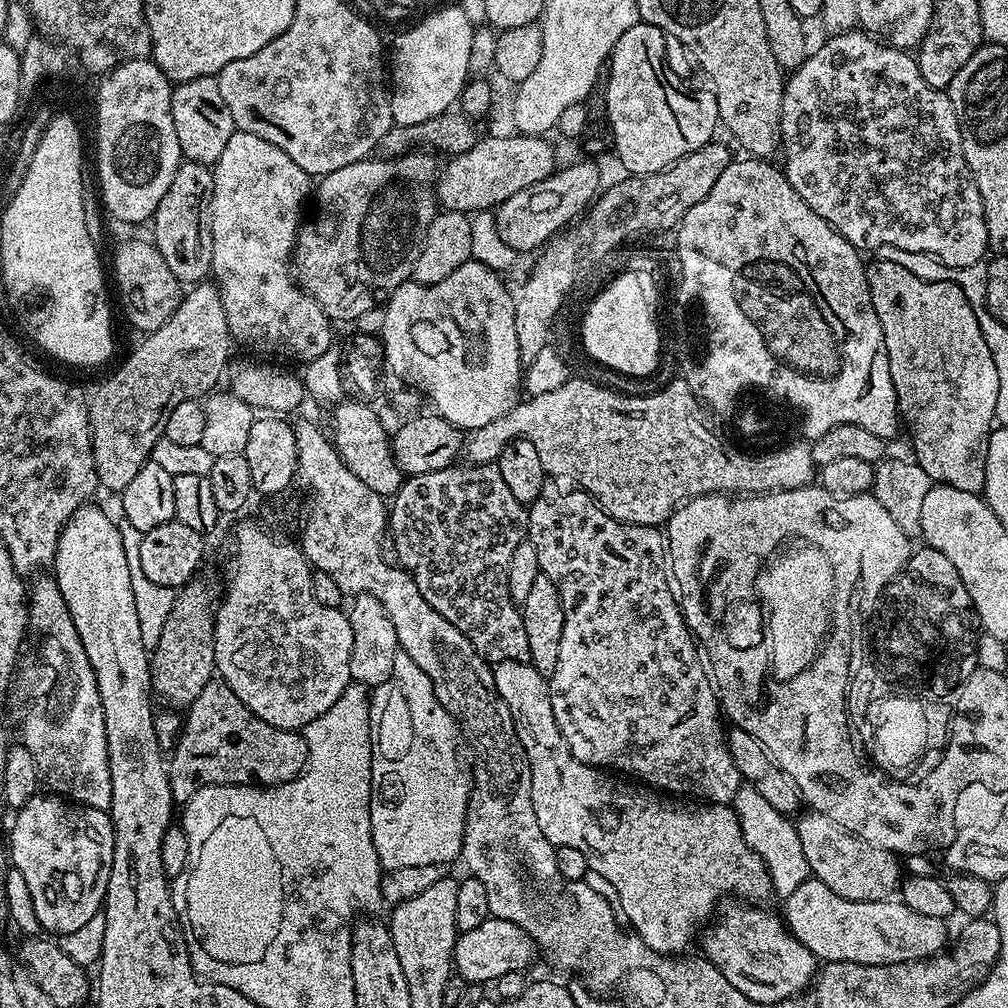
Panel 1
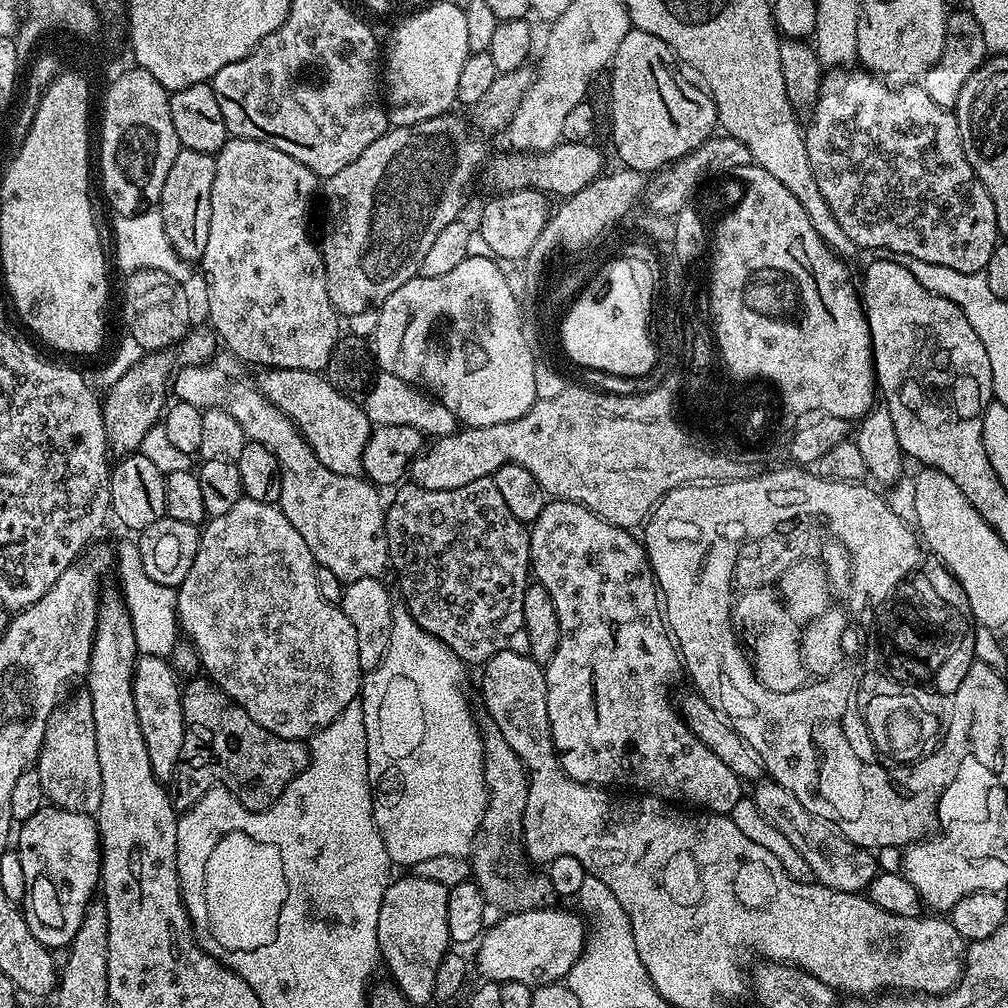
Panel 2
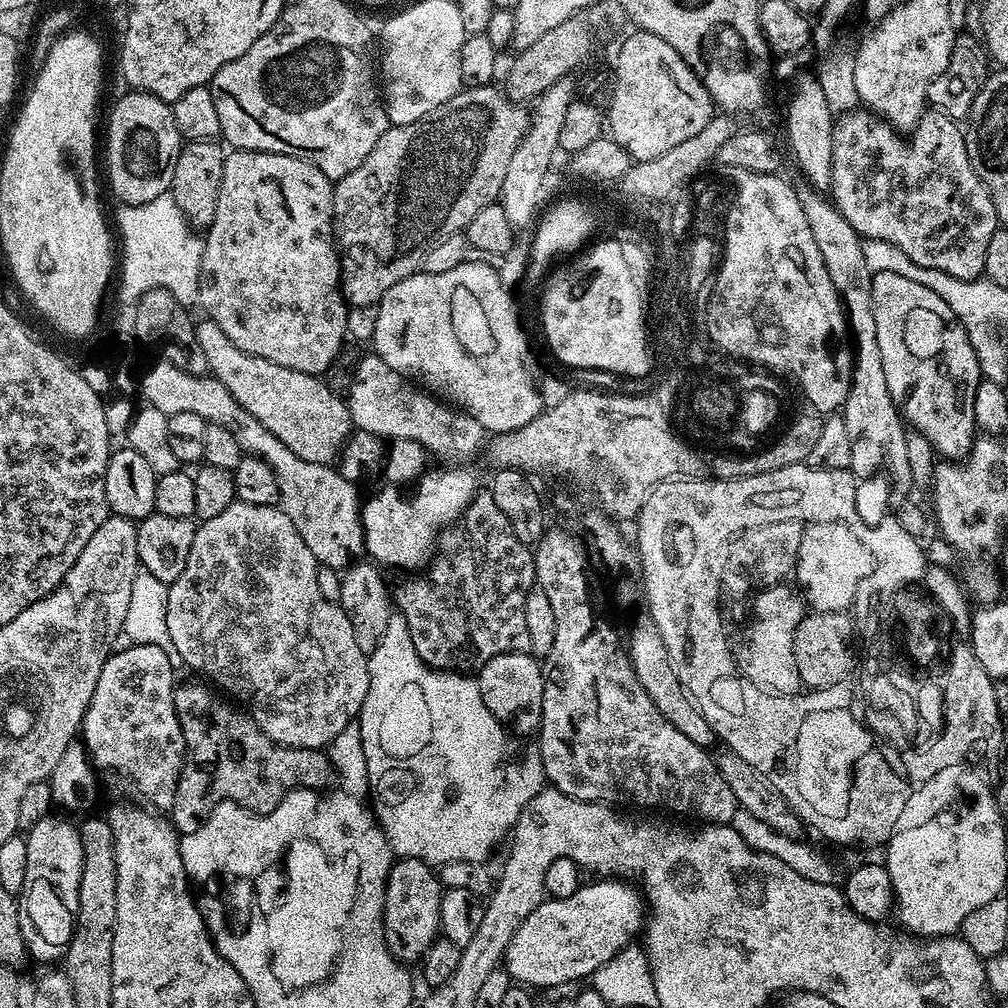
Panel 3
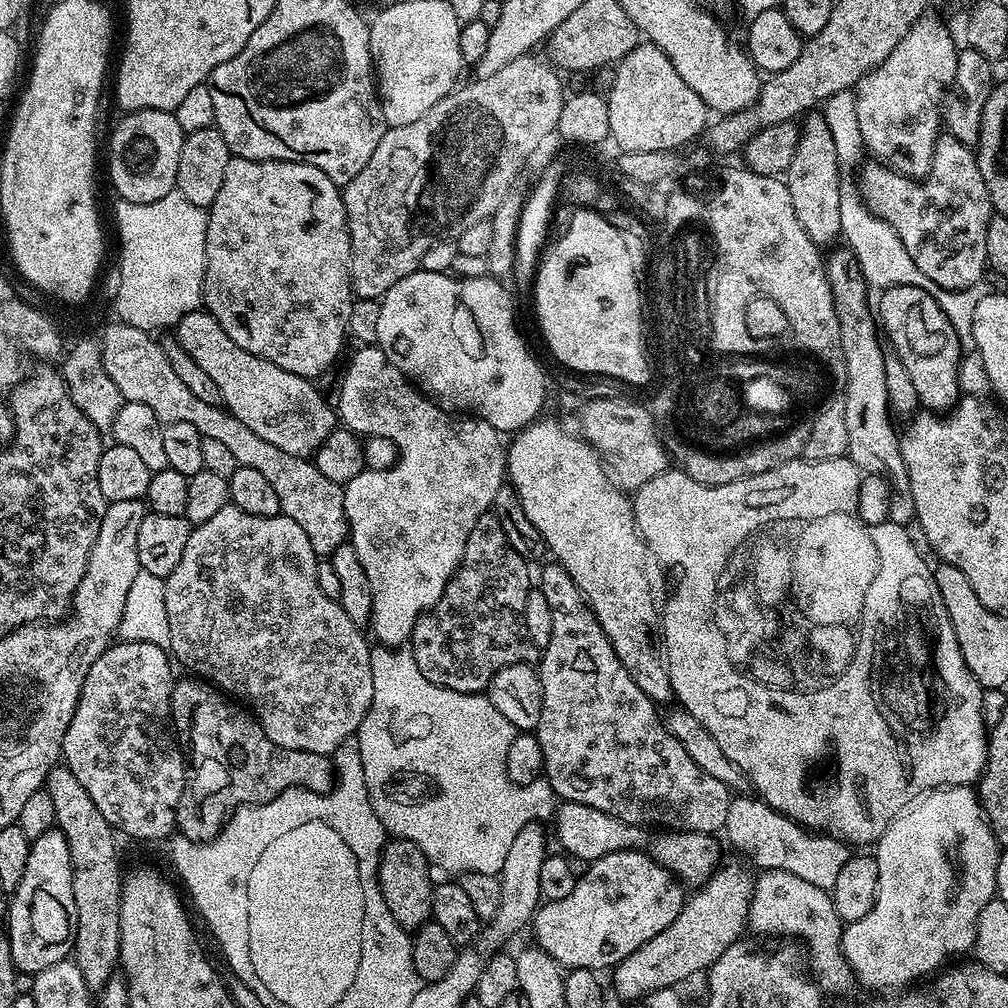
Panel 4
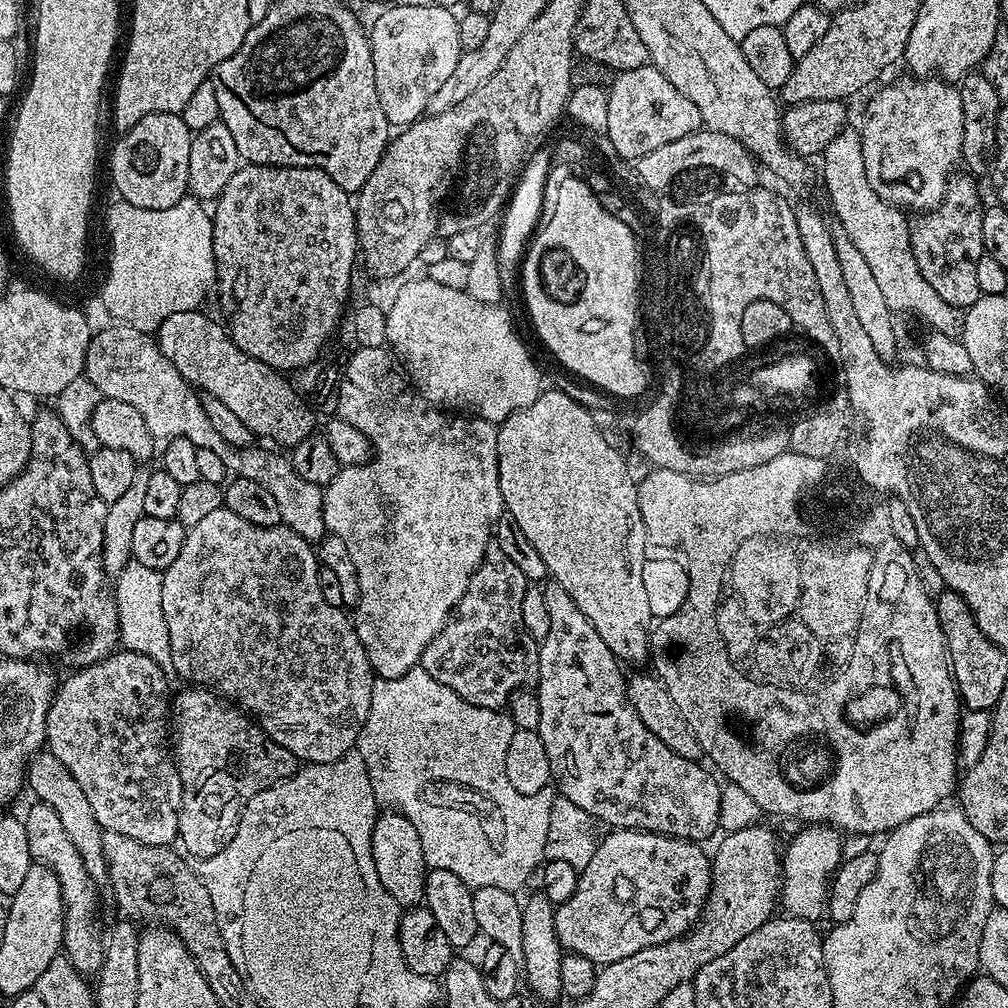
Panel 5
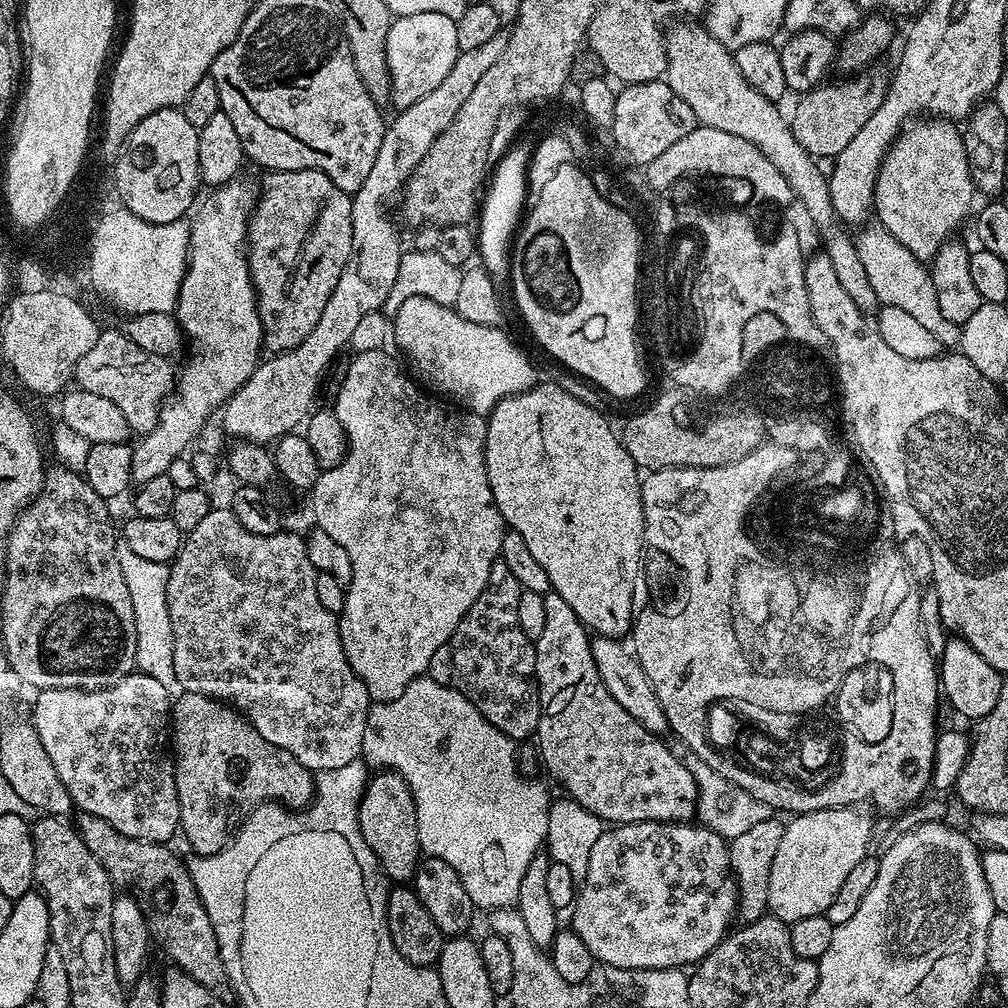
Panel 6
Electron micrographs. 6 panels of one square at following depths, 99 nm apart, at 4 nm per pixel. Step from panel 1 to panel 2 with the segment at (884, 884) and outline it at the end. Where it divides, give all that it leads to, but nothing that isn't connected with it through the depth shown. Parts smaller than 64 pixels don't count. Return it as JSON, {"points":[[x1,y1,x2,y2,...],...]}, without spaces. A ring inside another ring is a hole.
{"points":[[761,778,751,785,750,798,754,806,758,806,758,814,766,818,776,830,790,841,790,846,806,858,812,871,812,880,817,884,824,884,839,892,863,893,870,886,870,882,876,877,878,865,871,851,859,848,854,842,850,842,841,834,835,824,818,814,810,814,790,790,786,790,771,778]]}

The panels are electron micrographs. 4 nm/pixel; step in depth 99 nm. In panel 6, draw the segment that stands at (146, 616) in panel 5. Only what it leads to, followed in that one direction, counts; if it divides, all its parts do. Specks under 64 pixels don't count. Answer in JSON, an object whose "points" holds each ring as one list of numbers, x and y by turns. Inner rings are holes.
{"points":[[122,542,116,545,116,557,118,566,122,566,122,578,126,578,126,590,130,590,130,606,134,606,137,669,158,682,175,685,174,630,170,626,170,606,166,602,170,567,162,562,149,562,147,558,141,558]]}

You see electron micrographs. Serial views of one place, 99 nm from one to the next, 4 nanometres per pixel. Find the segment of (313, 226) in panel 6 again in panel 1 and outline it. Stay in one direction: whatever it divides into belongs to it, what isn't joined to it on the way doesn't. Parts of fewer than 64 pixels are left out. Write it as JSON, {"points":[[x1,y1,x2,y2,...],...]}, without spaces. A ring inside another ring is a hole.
{"points":[[235,131,226,150,212,168,214,190,212,191,212,270,211,279,220,290,222,306,226,310,228,334,233,341,253,348,253,353,264,358,280,358,309,362,333,347,332,328,324,307,309,296,299,283,294,282,290,267,292,249,296,247,296,234,301,227,300,207,310,196,310,178,286,154,278,150,274,142,258,138,258,134]]}

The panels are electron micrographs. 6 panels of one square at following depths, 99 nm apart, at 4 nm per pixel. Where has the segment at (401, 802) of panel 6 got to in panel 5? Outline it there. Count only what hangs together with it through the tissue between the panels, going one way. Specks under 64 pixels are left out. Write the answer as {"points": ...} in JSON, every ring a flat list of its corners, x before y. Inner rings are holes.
{"points":[[391,810,377,815,372,831,372,857,374,870,378,870,378,878,382,878,382,886,386,886,390,898,394,898,401,909,423,905,424,887,430,869,422,854,422,838,418,838,418,830,414,830,410,818]]}

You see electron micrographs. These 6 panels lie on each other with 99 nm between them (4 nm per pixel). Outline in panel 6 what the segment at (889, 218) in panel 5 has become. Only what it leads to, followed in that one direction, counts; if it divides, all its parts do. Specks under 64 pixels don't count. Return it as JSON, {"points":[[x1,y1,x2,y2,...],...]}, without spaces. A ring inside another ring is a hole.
{"points":[[873,226,865,227,864,233,856,240,856,249,862,258,862,267,866,270,866,278,870,286,874,286,874,294,881,305,899,306,910,314,910,318,915,318,921,326,926,326,934,338,945,349,952,350,959,345,961,325,950,322,942,314,942,309,938,307,938,298,934,290,931,271,926,267,925,261,914,258,894,234,890,234,886,229]]}

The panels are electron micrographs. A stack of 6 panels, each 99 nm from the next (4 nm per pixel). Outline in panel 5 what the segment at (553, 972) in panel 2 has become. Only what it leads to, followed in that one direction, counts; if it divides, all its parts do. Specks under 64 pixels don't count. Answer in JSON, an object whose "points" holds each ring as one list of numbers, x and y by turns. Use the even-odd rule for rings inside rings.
{"points":[[618,828,599,841,586,868,579,871,578,886,566,902,555,905,554,930,565,953,582,954,590,962,603,966,630,958,638,950,687,936,704,911,712,885,712,862,699,843,663,836,657,832,640,832,636,828]]}

